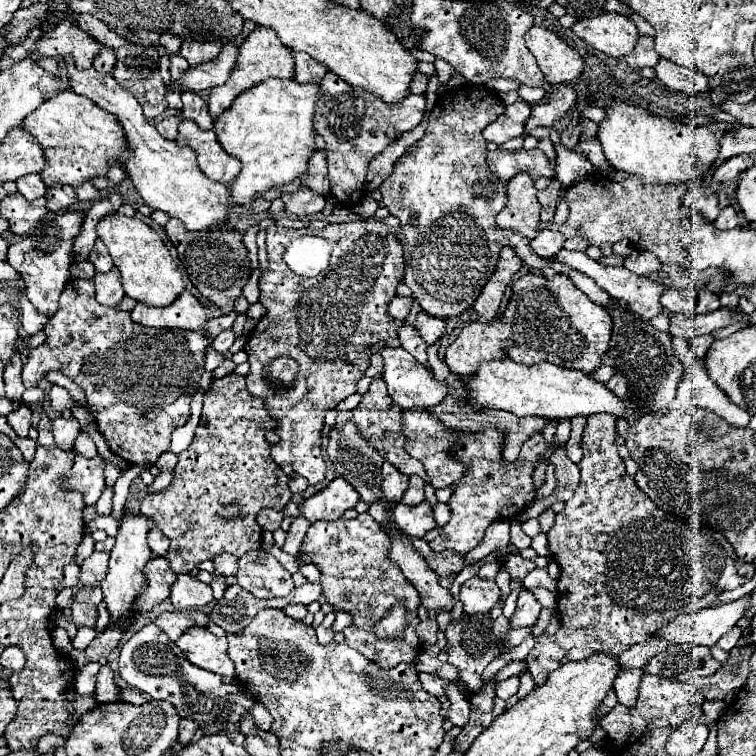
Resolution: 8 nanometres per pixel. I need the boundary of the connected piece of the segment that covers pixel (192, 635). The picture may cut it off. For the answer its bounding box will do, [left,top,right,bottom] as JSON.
[176,629,234,681]

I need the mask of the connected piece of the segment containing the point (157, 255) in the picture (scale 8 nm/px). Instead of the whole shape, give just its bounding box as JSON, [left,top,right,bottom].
[96,213,184,307]

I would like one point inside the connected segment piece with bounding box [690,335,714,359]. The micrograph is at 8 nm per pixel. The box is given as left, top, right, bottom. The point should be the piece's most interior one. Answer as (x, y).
(700, 344)

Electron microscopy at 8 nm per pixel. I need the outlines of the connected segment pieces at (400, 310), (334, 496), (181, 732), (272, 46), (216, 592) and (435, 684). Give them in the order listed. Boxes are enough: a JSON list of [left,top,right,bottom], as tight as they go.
[[390,297,412,321],[300,477,360,523],[178,719,198,745],[208,27,294,117],[210,571,226,600],[418,673,452,697]]

